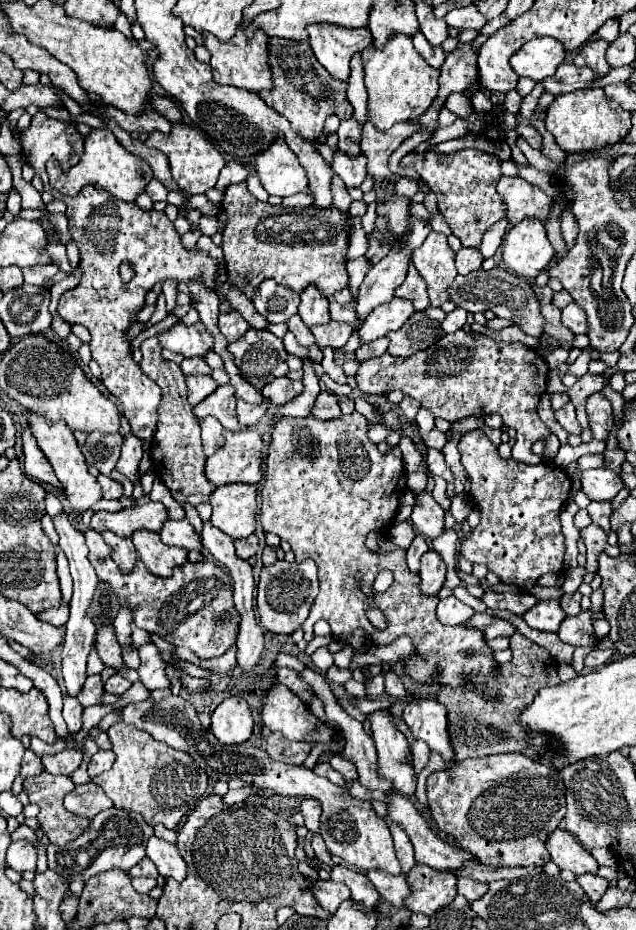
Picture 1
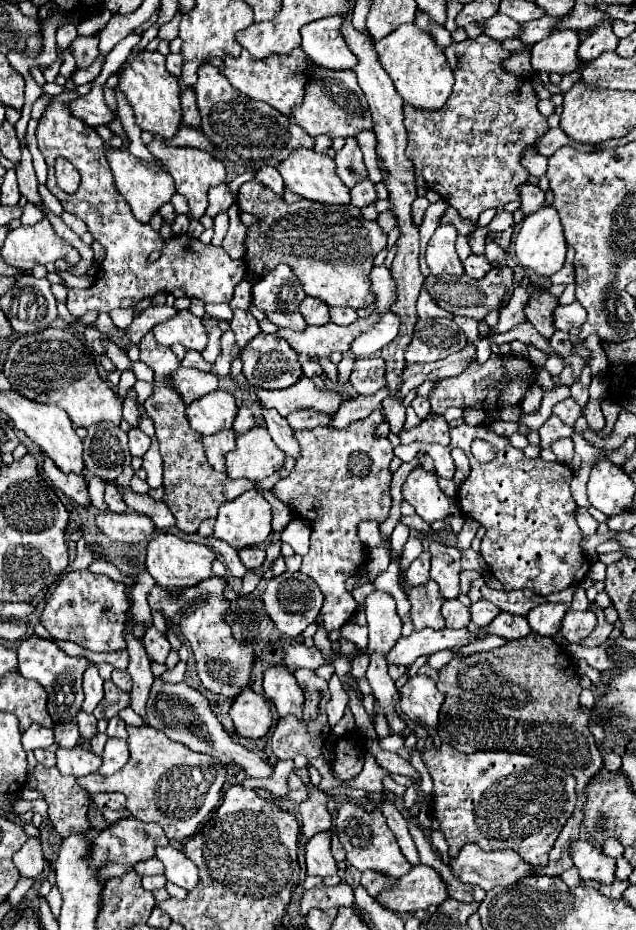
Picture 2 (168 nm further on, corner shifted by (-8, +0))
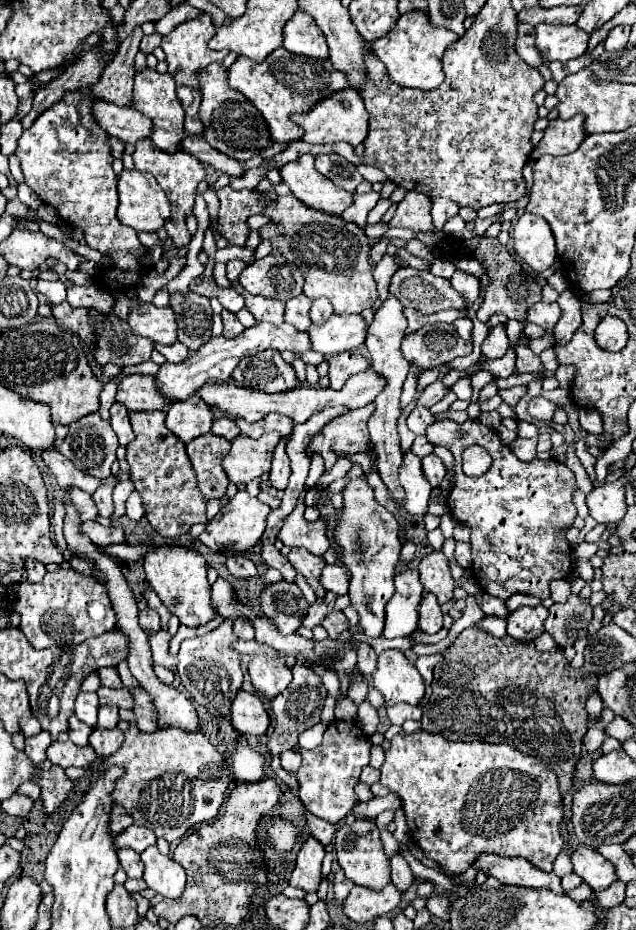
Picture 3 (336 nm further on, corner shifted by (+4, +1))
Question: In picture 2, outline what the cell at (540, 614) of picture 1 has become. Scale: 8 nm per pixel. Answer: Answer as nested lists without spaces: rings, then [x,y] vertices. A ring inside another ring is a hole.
[[[541,604],[541,606],[535,606],[533,610],[529,610],[527,614],[527,622],[531,626],[531,630],[535,634],[541,634],[541,636],[555,636],[561,628],[561,620],[567,612],[567,606],[565,604]]]

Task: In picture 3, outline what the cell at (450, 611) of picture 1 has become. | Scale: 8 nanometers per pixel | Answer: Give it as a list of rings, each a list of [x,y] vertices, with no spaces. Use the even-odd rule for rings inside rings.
[[[426,593],[419,604],[419,629],[427,635],[433,635],[441,627],[443,627],[441,605],[433,593]]]

